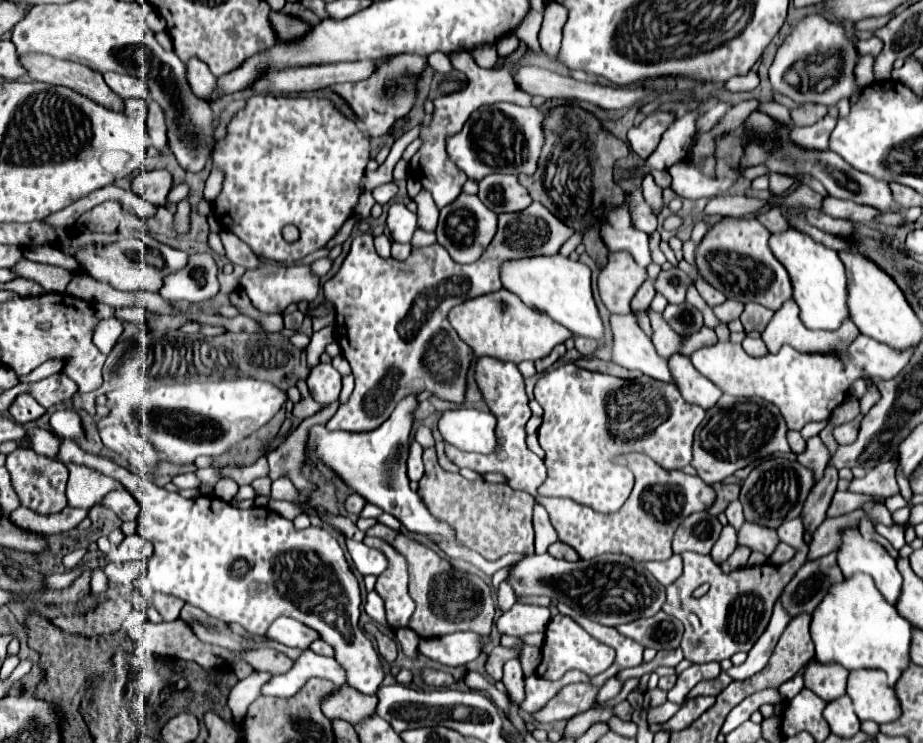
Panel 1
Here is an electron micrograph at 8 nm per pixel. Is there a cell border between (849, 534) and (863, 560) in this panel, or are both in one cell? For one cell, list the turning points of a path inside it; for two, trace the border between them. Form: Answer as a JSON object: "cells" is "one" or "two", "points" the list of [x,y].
{"cells":"one","points":[[855,548]]}

